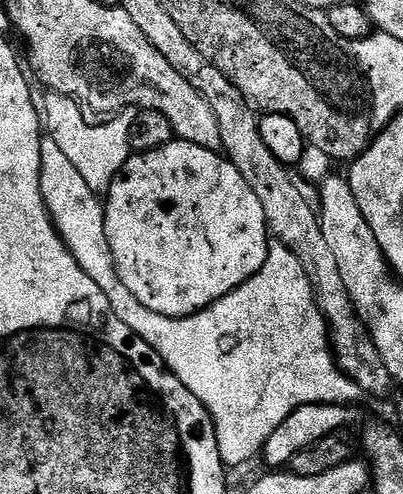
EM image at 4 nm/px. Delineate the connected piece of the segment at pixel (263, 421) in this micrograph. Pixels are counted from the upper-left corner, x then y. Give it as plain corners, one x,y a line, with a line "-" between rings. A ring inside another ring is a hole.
46,137
42,140
40,149
40,189
50,212
50,220
58,231
58,236
64,240
66,247
76,257
80,269
100,285
104,297
108,297
108,305
160,357
165,361
170,372
182,382
196,398
205,405
214,422
214,432
218,442
218,452
223,464
233,469
241,463
246,463
254,454
261,452
272,433
296,409
313,403
337,403
339,405
354,405
358,398
363,398
364,392
358,388
335,362
331,348
331,336
327,321
317,307
312,282
304,273
304,267
281,242
271,242
266,264
260,273
237,287
232,293
220,297
211,307
197,311
194,315
185,315
173,319
160,313
152,313
120,281
114,258
106,236
106,212
101,198
84,182
84,177
76,170
76,165
68,161
61,152
56,141

